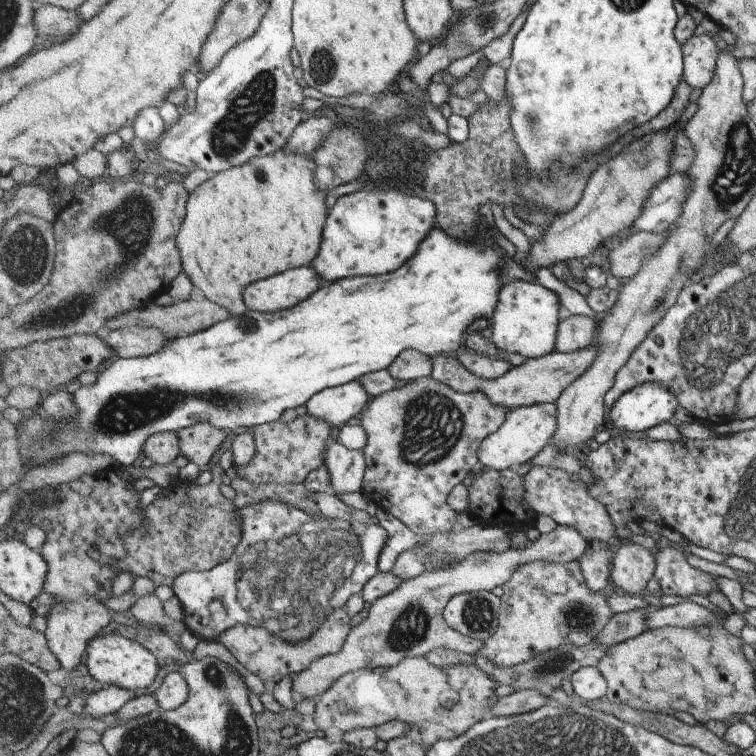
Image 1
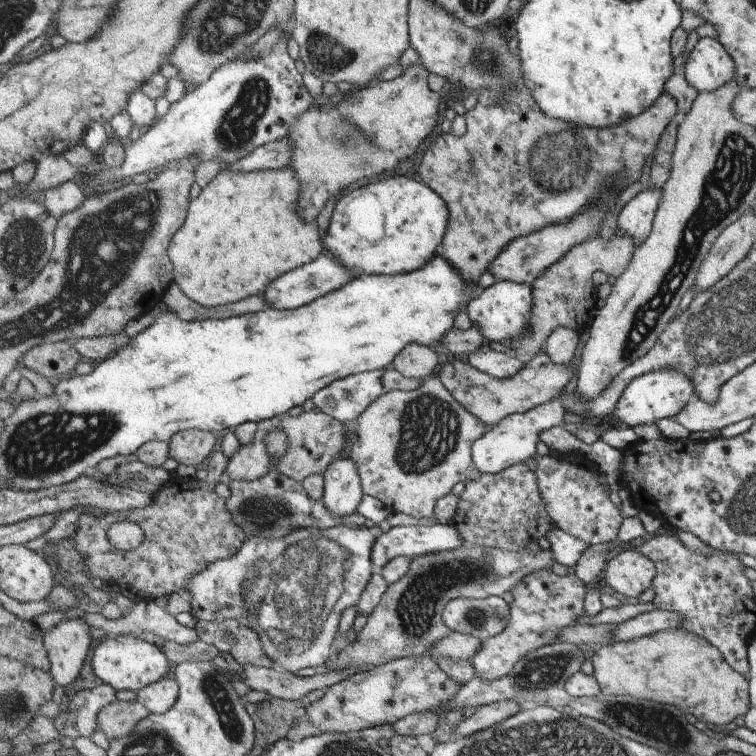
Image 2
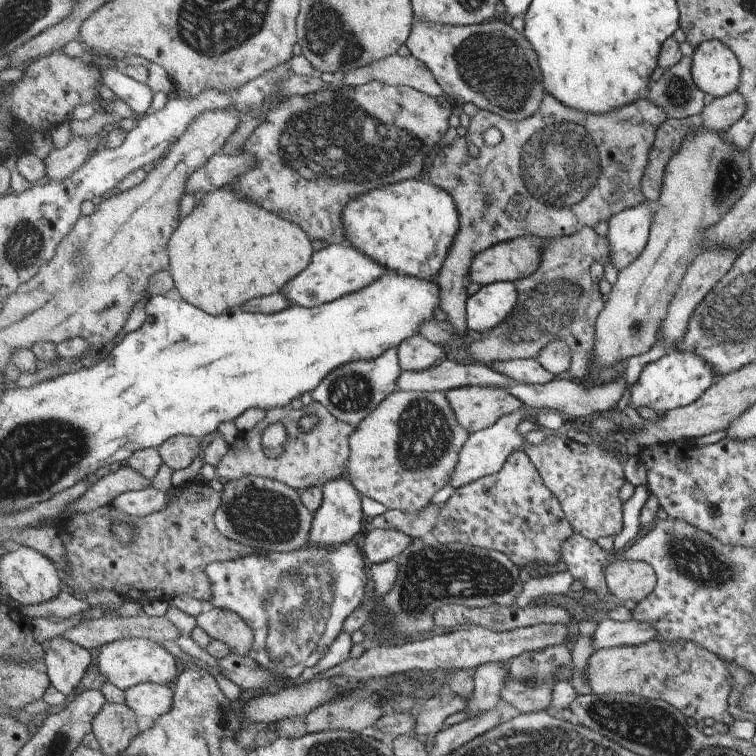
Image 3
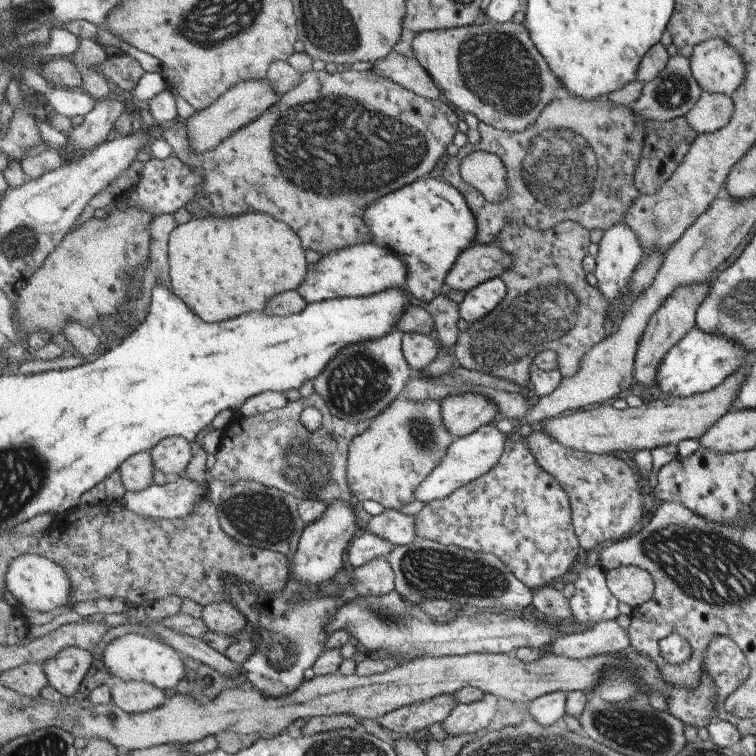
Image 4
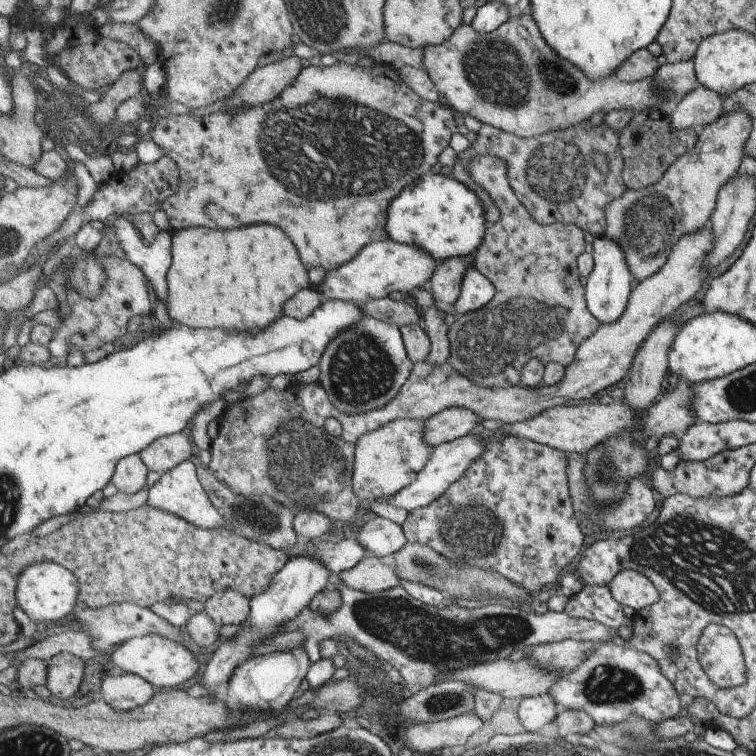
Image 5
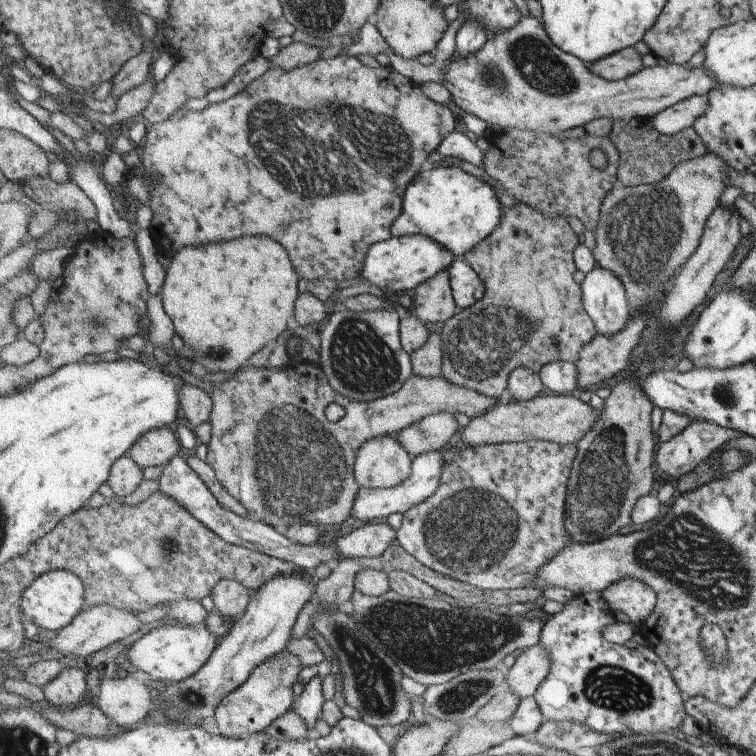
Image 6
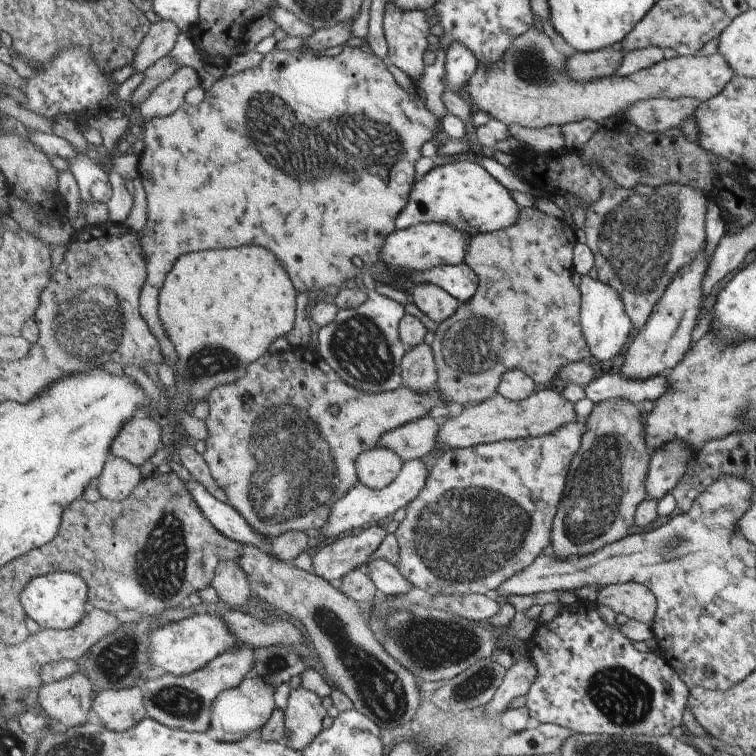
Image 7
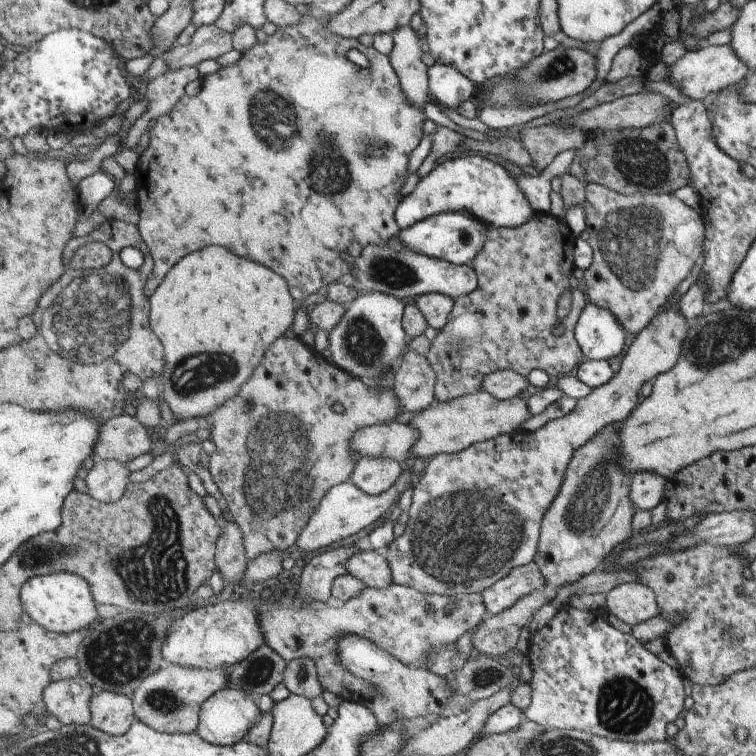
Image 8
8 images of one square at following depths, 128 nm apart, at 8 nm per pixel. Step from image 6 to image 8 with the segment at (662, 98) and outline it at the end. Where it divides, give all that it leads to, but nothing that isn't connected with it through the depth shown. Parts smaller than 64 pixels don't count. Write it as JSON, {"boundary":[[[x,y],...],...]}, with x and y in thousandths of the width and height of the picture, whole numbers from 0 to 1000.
{"boundary":[[[931,57],[921,65],[907,67],[893,85],[881,89],[885,90],[885,102],[881,107],[890,111],[909,131],[923,134],[940,122],[966,116],[978,106],[984,106],[988,97],[988,87],[972,74],[972,67],[967,66],[963,58],[940,61]]]}

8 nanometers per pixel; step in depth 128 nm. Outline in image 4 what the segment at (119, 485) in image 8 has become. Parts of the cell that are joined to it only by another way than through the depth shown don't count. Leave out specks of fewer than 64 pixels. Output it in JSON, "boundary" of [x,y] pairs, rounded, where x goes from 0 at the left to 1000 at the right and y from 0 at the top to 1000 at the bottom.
{"boundary":[[[185,598],[172,603],[159,616],[164,646],[171,651],[187,651],[202,640],[205,614],[200,598]]]}

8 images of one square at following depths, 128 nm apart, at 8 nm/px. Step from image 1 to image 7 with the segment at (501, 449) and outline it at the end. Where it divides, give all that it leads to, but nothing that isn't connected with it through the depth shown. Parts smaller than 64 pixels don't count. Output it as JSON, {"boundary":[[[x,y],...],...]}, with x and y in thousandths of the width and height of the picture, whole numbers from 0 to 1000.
{"boundary":[[[546,607],[533,615],[532,626],[528,632],[509,646],[491,646],[480,639],[467,643],[454,659],[443,663],[440,675],[438,675],[437,689],[423,700],[423,710],[429,716],[434,712],[447,712],[459,708],[467,701],[478,701],[488,693],[508,693],[520,680],[542,668],[554,653],[565,646],[565,638],[569,636],[569,624],[562,619],[560,607]]]}

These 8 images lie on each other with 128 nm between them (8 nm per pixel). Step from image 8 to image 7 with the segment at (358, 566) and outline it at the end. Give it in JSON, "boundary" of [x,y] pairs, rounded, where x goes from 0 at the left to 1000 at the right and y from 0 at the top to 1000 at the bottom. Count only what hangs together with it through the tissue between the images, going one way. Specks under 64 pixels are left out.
{"boundary":[[[493,741],[485,751],[488,754],[484,754],[484,758],[499,772],[505,788],[530,788],[541,786],[549,778],[549,772],[533,762],[530,751],[513,741]]]}

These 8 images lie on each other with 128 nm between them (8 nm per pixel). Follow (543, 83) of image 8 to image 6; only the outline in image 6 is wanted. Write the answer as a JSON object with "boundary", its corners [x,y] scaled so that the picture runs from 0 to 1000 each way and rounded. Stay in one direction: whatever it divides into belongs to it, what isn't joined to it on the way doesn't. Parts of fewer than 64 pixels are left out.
{"boundary":[[[837,61],[808,71],[794,81],[787,81],[779,87],[782,95],[804,104],[819,107],[831,103],[851,91],[849,74]]]}

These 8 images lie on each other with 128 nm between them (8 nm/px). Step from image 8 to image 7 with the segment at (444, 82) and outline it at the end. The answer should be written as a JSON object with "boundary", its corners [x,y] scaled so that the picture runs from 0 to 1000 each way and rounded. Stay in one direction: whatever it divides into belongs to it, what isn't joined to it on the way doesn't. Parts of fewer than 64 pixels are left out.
{"boundary":[[[602,56],[599,61],[594,62],[590,79],[591,98],[589,98],[586,108],[591,111],[593,116],[611,122],[634,90],[634,77],[620,61]]]}

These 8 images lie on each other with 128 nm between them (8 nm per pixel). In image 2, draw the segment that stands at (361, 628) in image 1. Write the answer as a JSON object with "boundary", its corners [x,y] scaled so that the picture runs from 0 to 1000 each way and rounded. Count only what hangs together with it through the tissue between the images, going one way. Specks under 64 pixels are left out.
{"boundary":[[[618,721],[604,728],[549,735],[544,739],[544,754],[528,770],[515,774],[501,802],[471,839],[470,849],[458,851],[444,862],[446,873],[434,886],[479,881],[489,885],[529,870],[567,866],[581,849],[586,849],[586,844],[599,836],[586,820],[586,811],[597,795],[612,788],[665,788],[668,783],[681,780],[696,762],[722,751],[730,742],[734,742],[730,721],[725,726],[714,725],[710,731],[702,731],[700,725],[685,731]]]}

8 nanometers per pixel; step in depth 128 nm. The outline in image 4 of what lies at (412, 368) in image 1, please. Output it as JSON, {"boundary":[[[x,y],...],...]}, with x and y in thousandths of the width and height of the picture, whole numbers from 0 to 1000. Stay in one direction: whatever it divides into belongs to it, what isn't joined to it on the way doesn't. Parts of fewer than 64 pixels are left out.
{"boundary":[[[534,440],[533,468],[538,481],[550,489],[567,487],[581,471],[582,452],[571,443]]]}

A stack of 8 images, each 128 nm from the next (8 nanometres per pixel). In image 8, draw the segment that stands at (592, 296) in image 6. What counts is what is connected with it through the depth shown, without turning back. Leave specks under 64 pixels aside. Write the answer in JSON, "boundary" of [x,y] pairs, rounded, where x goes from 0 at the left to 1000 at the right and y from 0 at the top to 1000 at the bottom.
{"boundary":[[[780,398],[771,410],[761,435],[766,458],[770,459],[775,474],[788,478],[808,476],[824,466],[829,437],[816,423],[813,413],[790,405]]]}

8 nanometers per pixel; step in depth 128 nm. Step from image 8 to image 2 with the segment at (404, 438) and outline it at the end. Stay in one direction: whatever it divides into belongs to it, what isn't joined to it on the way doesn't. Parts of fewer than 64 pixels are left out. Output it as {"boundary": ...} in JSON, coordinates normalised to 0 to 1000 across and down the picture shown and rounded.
{"boundary":[[[713,466],[692,489],[676,500],[657,500],[638,489],[631,489],[622,479],[615,480],[607,474],[587,481],[581,499],[586,508],[610,532],[623,548],[636,553],[648,566],[660,561],[668,552],[681,546],[700,545],[722,532],[738,528],[750,513],[755,513],[762,500],[762,489],[753,481],[731,479],[721,466]]]}

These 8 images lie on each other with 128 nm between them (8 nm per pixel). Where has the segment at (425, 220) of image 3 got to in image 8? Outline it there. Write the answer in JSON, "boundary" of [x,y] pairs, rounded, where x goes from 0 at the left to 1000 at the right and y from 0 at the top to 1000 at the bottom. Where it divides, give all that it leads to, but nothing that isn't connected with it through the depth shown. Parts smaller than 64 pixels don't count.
{"boundary":[[[611,205],[578,218],[566,231],[557,235],[550,249],[534,261],[524,280],[524,290],[532,303],[542,303],[563,288],[590,280],[623,283],[657,300],[681,302],[697,296],[706,287],[706,272],[687,246],[681,231],[665,217],[649,209],[630,205]]]}

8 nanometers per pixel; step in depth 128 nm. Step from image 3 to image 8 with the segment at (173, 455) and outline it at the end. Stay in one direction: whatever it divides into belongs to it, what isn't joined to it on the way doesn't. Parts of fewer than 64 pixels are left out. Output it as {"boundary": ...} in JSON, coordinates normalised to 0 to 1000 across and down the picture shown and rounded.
{"boundary":[[[160,549],[135,558],[135,567],[131,571],[130,593],[127,601],[131,607],[152,607],[163,612],[171,611],[187,601],[204,597],[202,573],[184,560],[179,550]]]}

